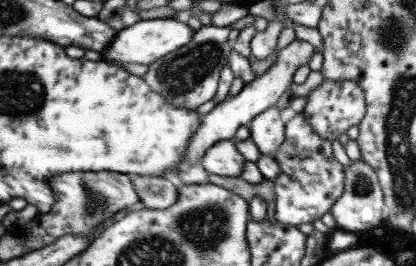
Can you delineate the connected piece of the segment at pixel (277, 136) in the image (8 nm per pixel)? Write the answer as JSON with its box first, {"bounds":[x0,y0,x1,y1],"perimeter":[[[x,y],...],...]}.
{"bounds":[249,106,286,158],"perimeter":[[[276,106],[267,109],[263,114],[257,116],[249,127],[252,132],[252,140],[261,153],[276,158],[280,153],[286,129],[286,124],[281,119],[281,110]]]}

